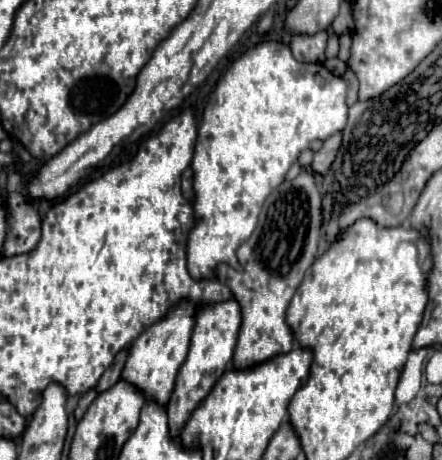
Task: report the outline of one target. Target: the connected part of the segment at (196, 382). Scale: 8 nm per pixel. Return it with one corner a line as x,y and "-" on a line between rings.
233,298
227,302
221,302
221,304
205,306
197,314
195,328
191,334
189,352
187,352
187,358
185,358
181,370
179,370
175,390
173,390
171,400
167,404
169,428
171,428
173,438
177,438
181,428
187,424
193,408
197,408
197,404
201,404
201,400
205,400
205,396
209,394
209,388
213,388
213,384
217,382
217,376
221,376
221,372
225,372
225,368
229,368
231,358
233,358
233,350
237,344
239,324
241,324
241,310
239,310
237,300
233,300

